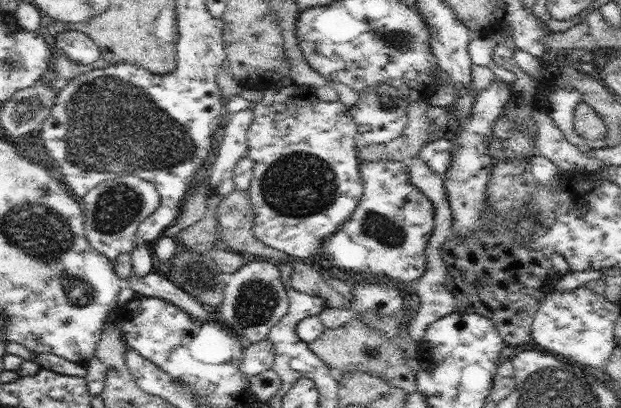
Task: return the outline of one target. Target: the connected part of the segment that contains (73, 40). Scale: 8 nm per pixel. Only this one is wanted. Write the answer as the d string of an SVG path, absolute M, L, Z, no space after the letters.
M71 30L57 37L61 50L69 54L71 61L82 64L85 69L100 58L98 45L86 34Z

